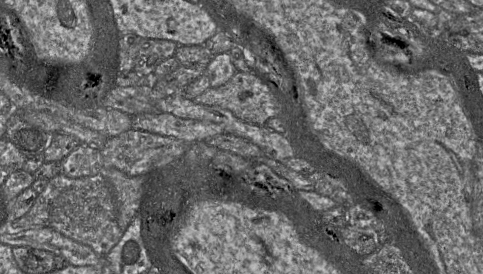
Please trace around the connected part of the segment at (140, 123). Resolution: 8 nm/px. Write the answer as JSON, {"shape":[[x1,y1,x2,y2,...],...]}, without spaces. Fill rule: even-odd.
{"shape":[[145,112,132,116,132,128,162,136,174,137,186,143,224,133,223,127,210,121,186,119,166,112]]}

